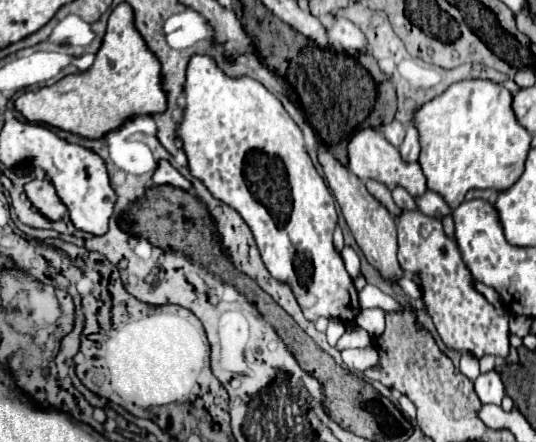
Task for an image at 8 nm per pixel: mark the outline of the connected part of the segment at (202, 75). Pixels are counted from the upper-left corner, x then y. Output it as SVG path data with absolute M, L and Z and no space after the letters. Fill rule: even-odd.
M192 56L184 92L186 110L178 124L178 138L184 144L182 148L188 156L192 176L198 178L214 198L228 204L242 216L252 230L266 270L274 280L291 286L294 298L310 322L316 322L320 316L334 318L342 324L354 322L360 312L358 292L332 244L332 234L338 222L334 198L304 148L304 136L298 124L288 116L280 100L260 82L248 76L238 80L228 78L208 56ZM266 182L274 182L274 190L270 188L268 192Z

